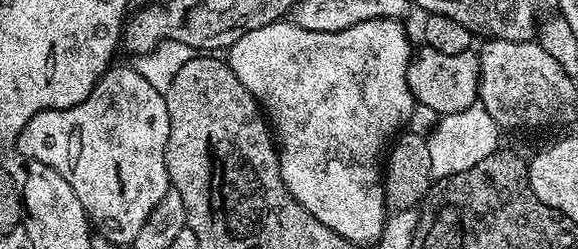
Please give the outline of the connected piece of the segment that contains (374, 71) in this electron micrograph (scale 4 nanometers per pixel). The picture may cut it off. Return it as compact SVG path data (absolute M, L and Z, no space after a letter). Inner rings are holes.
M369 20L360 22L356 26L348 26L348 30L317 32L316 30L304 30L292 22L279 22L260 26L260 30L248 30L248 34L244 34L229 48L228 63L231 70L236 74L236 78L240 78L240 82L244 82L246 89L254 95L254 99L268 113L268 123L276 141L280 174L284 178L284 186L292 194L292 198L296 198L296 202L300 202L300 206L304 206L304 210L308 210L308 214L323 218L358 216L358 220L362 224L375 224L375 226L385 224L388 209L382 159L388 145L407 127L405 124L409 122L414 108L416 109L416 101L410 89L412 48L410 52L410 40L406 37L402 26L396 20Z

